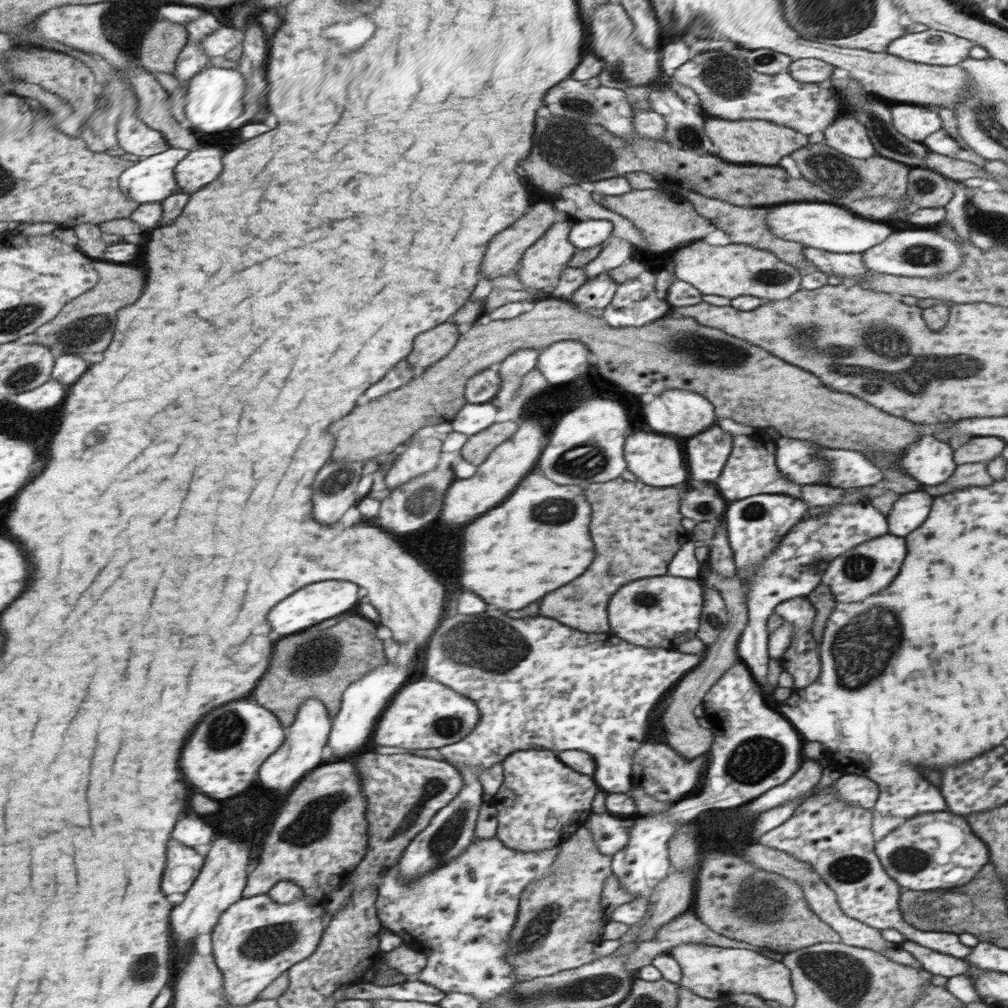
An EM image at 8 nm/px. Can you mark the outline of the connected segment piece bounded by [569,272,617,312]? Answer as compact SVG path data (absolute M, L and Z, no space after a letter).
M606 272L586 280L578 290L570 295L569 300L577 306L590 310L605 308L612 300L617 284Z

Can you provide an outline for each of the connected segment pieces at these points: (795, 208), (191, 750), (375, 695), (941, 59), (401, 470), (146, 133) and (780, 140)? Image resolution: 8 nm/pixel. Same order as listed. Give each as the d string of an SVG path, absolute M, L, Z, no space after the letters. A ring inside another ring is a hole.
M787 202L769 206L765 218L765 226L777 238L797 244L841 254L862 253L879 245L891 236L894 228L888 223L867 218L859 218L845 206L831 206L823 202Z
M257 700L229 702L229 704L213 710L199 724L195 734L191 736L191 742L187 742L187 750L183 750L183 756L185 756L183 774L187 774L187 780L191 784L195 784L197 788L201 788L211 798L217 798L217 800L233 798L233 796L241 794L255 780L259 768L262 768L264 763L284 746L286 730L283 730L283 727L278 715Z
M387 662L379 668L369 670L367 676L355 680L351 686L347 686L342 700L342 708L334 719L327 752L333 752L333 756L337 756L337 758L347 758L347 756L359 754L363 750L359 746L369 744L369 738L373 736L371 730L375 730L379 716L389 705L389 702L385 702L385 700L393 698L393 694L401 688L399 682L403 682L403 678L405 678L405 667L396 662Z
M927 29L921 32L903 33L884 50L909 62L932 66L954 66L966 60L975 44L959 35Z
M411 437L406 449L397 454L397 458L385 472L384 484L393 490L409 482L412 478L431 472L439 462L441 441L436 437Z
M137 104L135 110L131 110L126 118L119 119L116 123L119 145L125 152L134 154L140 159L161 154L171 147L159 130L153 130L139 118Z
M705 117L703 121L707 138L717 147L717 156L729 162L737 164L763 164L773 166L783 158L785 154L791 154L793 150L807 144L807 137L795 130L789 130L785 126L773 126L762 120L721 120L717 117Z

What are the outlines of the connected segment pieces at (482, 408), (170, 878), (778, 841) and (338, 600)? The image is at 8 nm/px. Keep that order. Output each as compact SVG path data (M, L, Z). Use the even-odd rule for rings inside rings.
M467 404L458 410L453 420L449 421L455 432L461 432L467 437L487 428L495 420L497 408L491 404Z
M173 844L167 852L167 870L163 876L163 892L169 894L186 894L195 885L205 864L206 855L195 847Z
M826 788L801 802L793 813L779 826L769 829L757 839L763 846L781 850L785 854L805 862L814 874L837 895L838 906L843 914L863 922L877 930L893 928L901 932L907 941L931 948L941 954L965 958L971 953L969 946L959 942L957 934L949 932L922 931L902 918L899 910L898 884L886 874L885 868L875 854L875 826L871 826L870 811L847 807L834 800L831 788Z
M339 580L317 582L317 584L311 584L311 586L295 592L291 598L287 598L279 606L275 606L275 610L271 612L271 616L267 616L267 620L271 622L275 632L279 632L281 636L289 636L289 634L299 634L305 628L321 624L329 618L335 618L337 614L345 614L355 604L357 604L357 586L355 584L343 582L343 580L341 582Z

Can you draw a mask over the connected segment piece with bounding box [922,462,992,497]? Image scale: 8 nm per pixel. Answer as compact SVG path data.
M969 462L961 466L957 464L945 482L935 486L922 486L922 491L934 497L968 486L985 486L989 480L992 481L990 474L986 474L986 463Z

